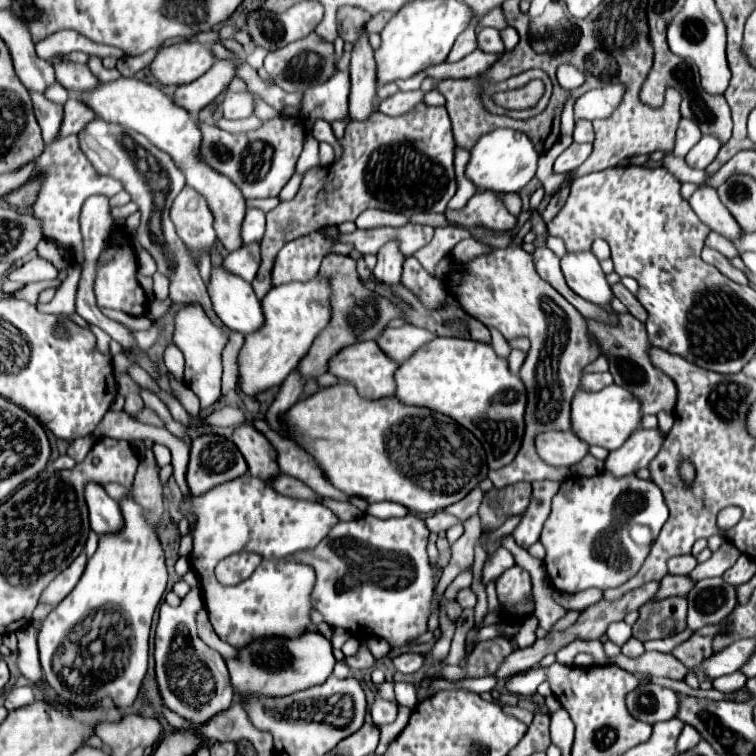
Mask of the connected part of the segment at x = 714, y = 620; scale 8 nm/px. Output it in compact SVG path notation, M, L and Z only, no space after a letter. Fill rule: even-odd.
M706 578L696 582L696 586L688 594L688 628L698 630L708 624L718 624L724 620L732 608L736 606L736 590L732 584L726 584L722 578Z

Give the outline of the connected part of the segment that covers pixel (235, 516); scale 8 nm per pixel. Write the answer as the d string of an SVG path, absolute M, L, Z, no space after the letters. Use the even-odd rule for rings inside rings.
M244 474L232 482L220 484L218 488L208 490L204 496L192 498L190 506L184 500L182 512L186 512L188 508L192 508L192 512L196 514L194 550L190 554L190 562L202 582L204 608L208 610L214 632L224 642L240 648L240 644L248 644L248 640L252 640L256 636L296 636L302 630L306 630L310 624L310 608L312 608L310 592L312 592L312 584L314 584L314 572L312 572L312 566L292 562L292 560L288 560L288 556L298 550L314 548L332 530L332 526L338 522L338 518L332 512L328 512L328 508L324 508L322 504L280 496L278 492L272 492L272 488L268 488L268 482L248 476L248 474ZM242 550L262 554L262 564L258 566L258 570L254 570L254 574L248 580L244 580L236 586L222 586L220 582L216 582L214 566L222 558L242 552Z

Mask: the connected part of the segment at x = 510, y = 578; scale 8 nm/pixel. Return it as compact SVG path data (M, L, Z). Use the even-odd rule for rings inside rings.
M518 564L506 570L498 580L496 580L496 592L498 600L504 606L516 606L512 616L522 618L532 612L532 604L528 602L528 596L532 594L530 590L530 574L520 568Z

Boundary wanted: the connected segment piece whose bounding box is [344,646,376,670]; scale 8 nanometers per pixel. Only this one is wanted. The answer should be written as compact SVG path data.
M360 646L358 654L344 658L344 662L346 662L352 670L364 670L364 668L370 668L370 666L374 666L374 664L376 664L374 656L368 652L368 648L366 648L366 646Z

